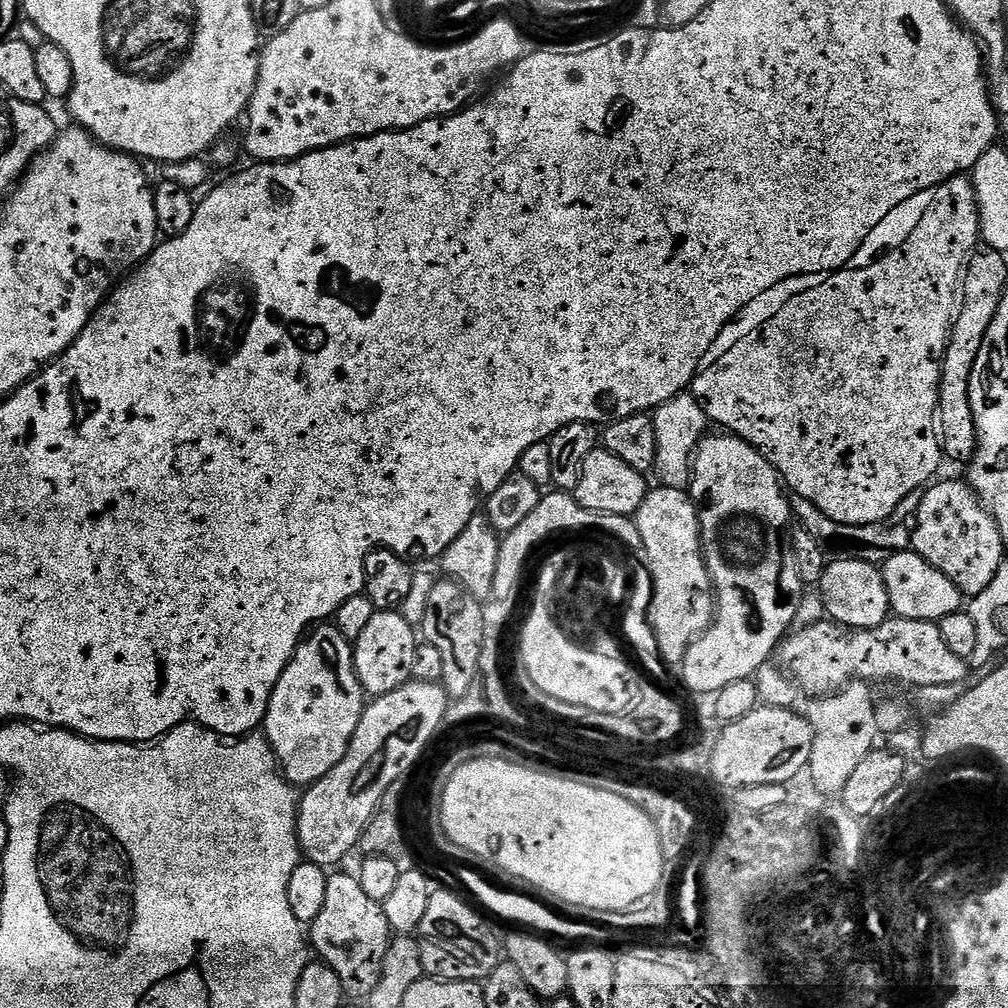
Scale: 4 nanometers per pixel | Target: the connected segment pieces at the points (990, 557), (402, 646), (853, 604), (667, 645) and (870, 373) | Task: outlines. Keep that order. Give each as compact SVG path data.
M963 479L944 480L941 484L935 484L925 491L914 517L911 551L930 562L934 570L946 574L946 578L958 586L961 597L971 598L982 594L982 590L994 582L994 574L998 574L1006 562L1006 542L994 518L980 505L980 499Z
M399 611L376 612L366 630L354 641L352 661L365 693L372 698L388 696L412 680L414 654L418 643L417 629Z
M831 561L825 563L824 572L820 576L818 593L824 601L825 613L837 625L843 626L845 629L877 628L883 620L889 619L890 609L884 573L877 565L868 561Z
M656 486L649 491L634 519L644 543L643 555L648 556L646 567L652 575L652 606L648 609L652 633L656 635L660 657L669 665L676 666L683 661L692 641L707 630L714 615L714 596L709 591L708 571L704 568L704 557L700 549L700 523L696 517L696 505L683 488Z
M964 174L951 176L937 188L927 188L925 192L920 192L914 198L910 198L903 208L896 209L894 216L895 219L908 220L908 237L897 246L896 252L882 253L869 268L852 266L847 270L822 276L798 276L795 280L787 280L784 284L766 290L766 294L754 298L750 306L746 306L732 323L724 327L712 347L712 361L701 367L690 385L690 394L696 399L698 406L702 406L713 425L721 424L724 427L721 429L727 430L731 435L752 444L760 444L760 448L764 448L764 452L772 456L776 468L780 468L781 481L789 489L792 487L791 491L795 495L812 503L834 522L849 524L852 527L866 527L868 524L891 521L902 500L907 495L923 489L940 468L940 371L958 311L958 289L961 287L966 265L981 243L978 198L971 179Z

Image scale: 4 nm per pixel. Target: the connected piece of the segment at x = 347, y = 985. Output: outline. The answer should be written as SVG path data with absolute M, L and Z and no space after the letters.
M344 870L333 871L326 882L326 902L310 926L310 944L314 952L316 947L317 957L338 974L349 997L367 998L380 980L382 958L394 933L386 922L383 903L366 895L359 875L340 871Z

